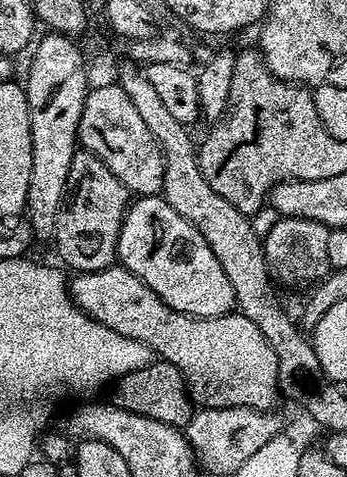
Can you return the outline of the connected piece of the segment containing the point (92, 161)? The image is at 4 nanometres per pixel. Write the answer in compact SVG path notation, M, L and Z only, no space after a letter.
M76 151L69 166L67 195L59 207L53 237L53 245L64 260L62 263L68 269L75 268L71 270L76 273L99 272L102 268L112 267L117 260L117 242L128 207L129 193L121 178L117 178L117 174L92 152Z

